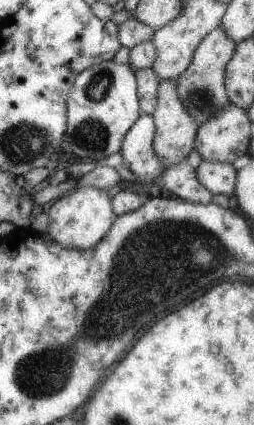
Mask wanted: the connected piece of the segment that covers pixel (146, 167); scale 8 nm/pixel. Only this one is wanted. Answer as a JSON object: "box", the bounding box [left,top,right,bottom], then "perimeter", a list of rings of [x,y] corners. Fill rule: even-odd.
{"box":[119,114,164,183],"perimeter":[[[142,114],[125,133],[119,151],[122,164],[146,183],[153,182],[157,176],[164,174],[164,169],[153,152],[155,131],[152,115]]]}

